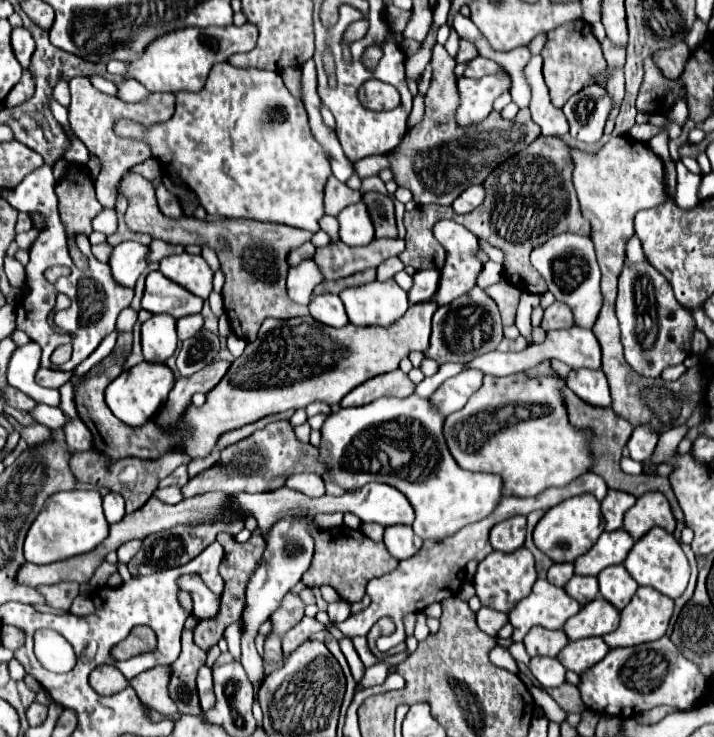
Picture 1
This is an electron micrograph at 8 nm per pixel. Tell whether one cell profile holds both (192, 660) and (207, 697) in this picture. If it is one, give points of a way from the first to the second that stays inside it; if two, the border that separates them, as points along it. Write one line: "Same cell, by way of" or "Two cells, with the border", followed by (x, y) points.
Two cells, with the border (203, 712), (199, 702), (199, 695), (197, 692), (197, 674), (200, 670), (200, 667), (203, 667), (206, 664)

